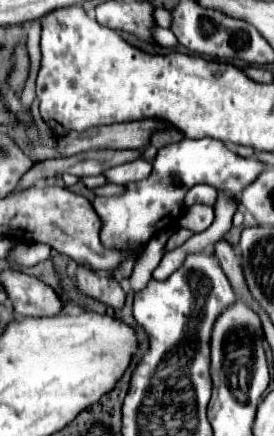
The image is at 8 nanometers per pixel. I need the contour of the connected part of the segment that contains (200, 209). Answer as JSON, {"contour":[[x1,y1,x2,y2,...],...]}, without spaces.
{"contour":[[194,204,190,208,186,208,182,220,180,220,180,226,186,226,186,228,194,228,196,232,202,232,206,230,214,220,214,208,212,206,206,206,206,204]]}

